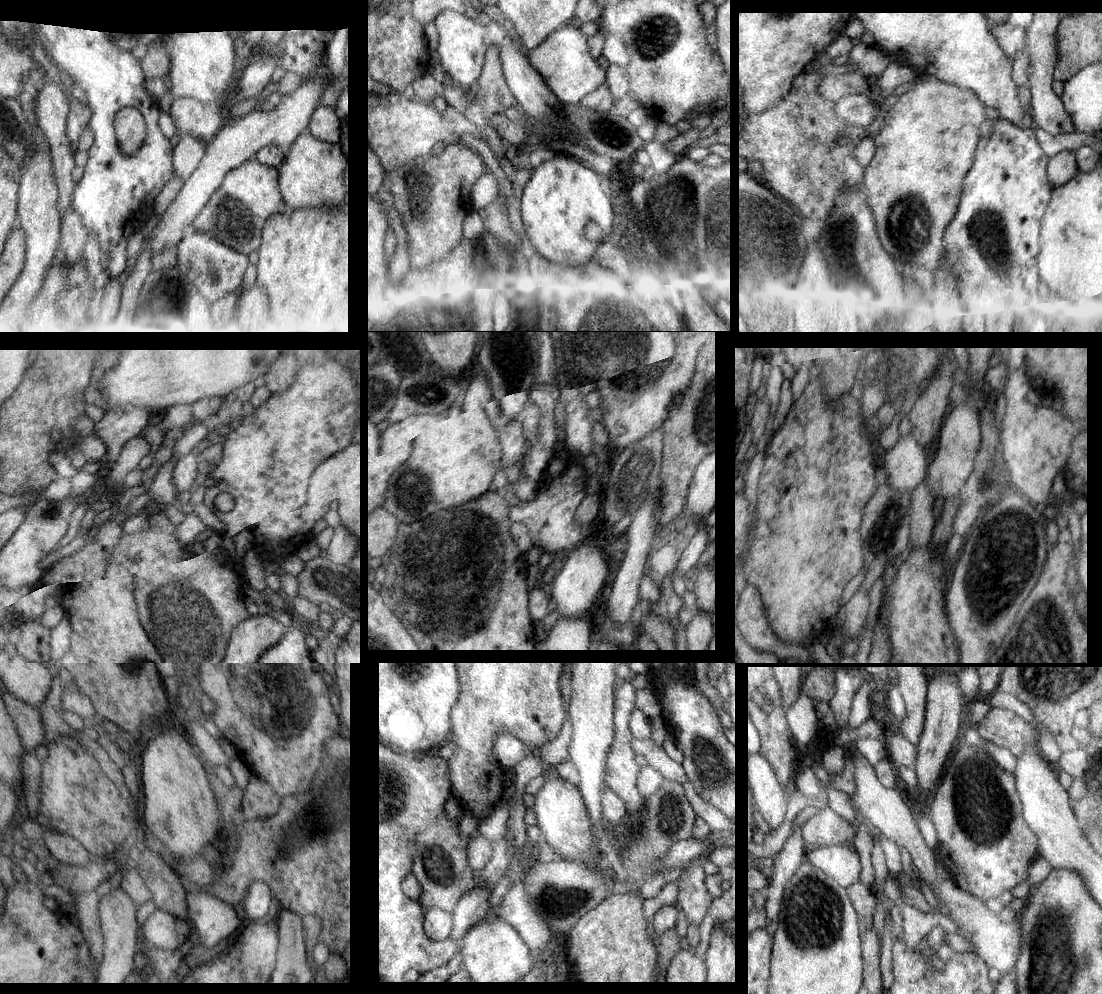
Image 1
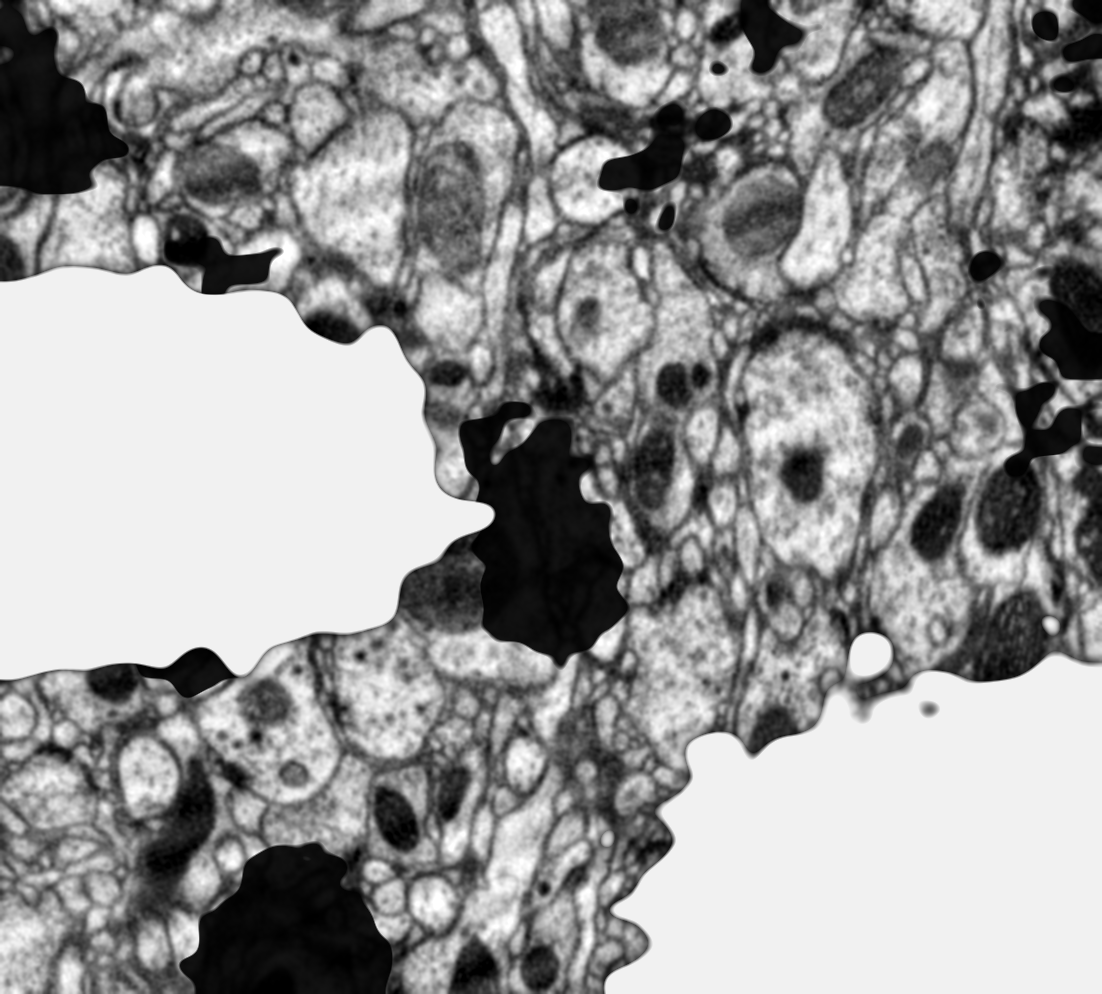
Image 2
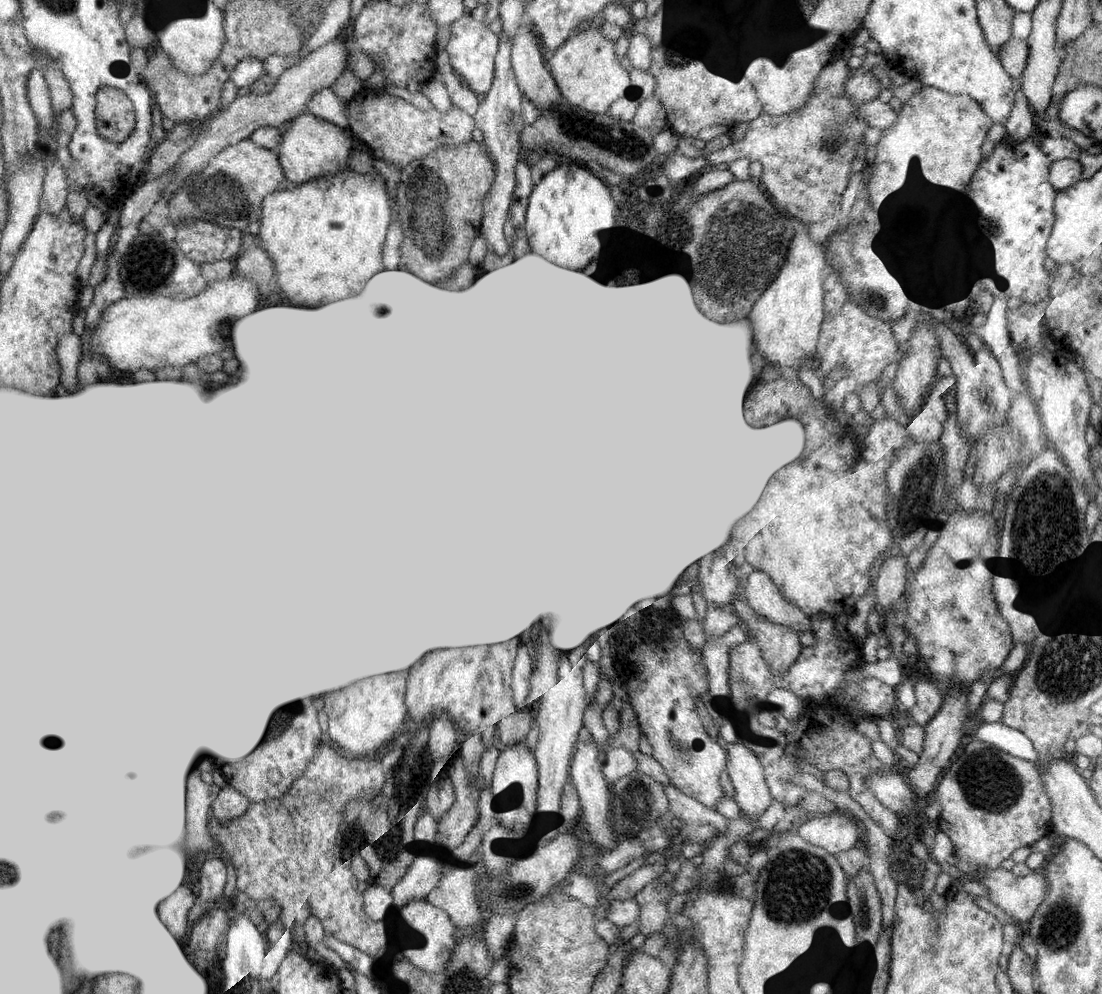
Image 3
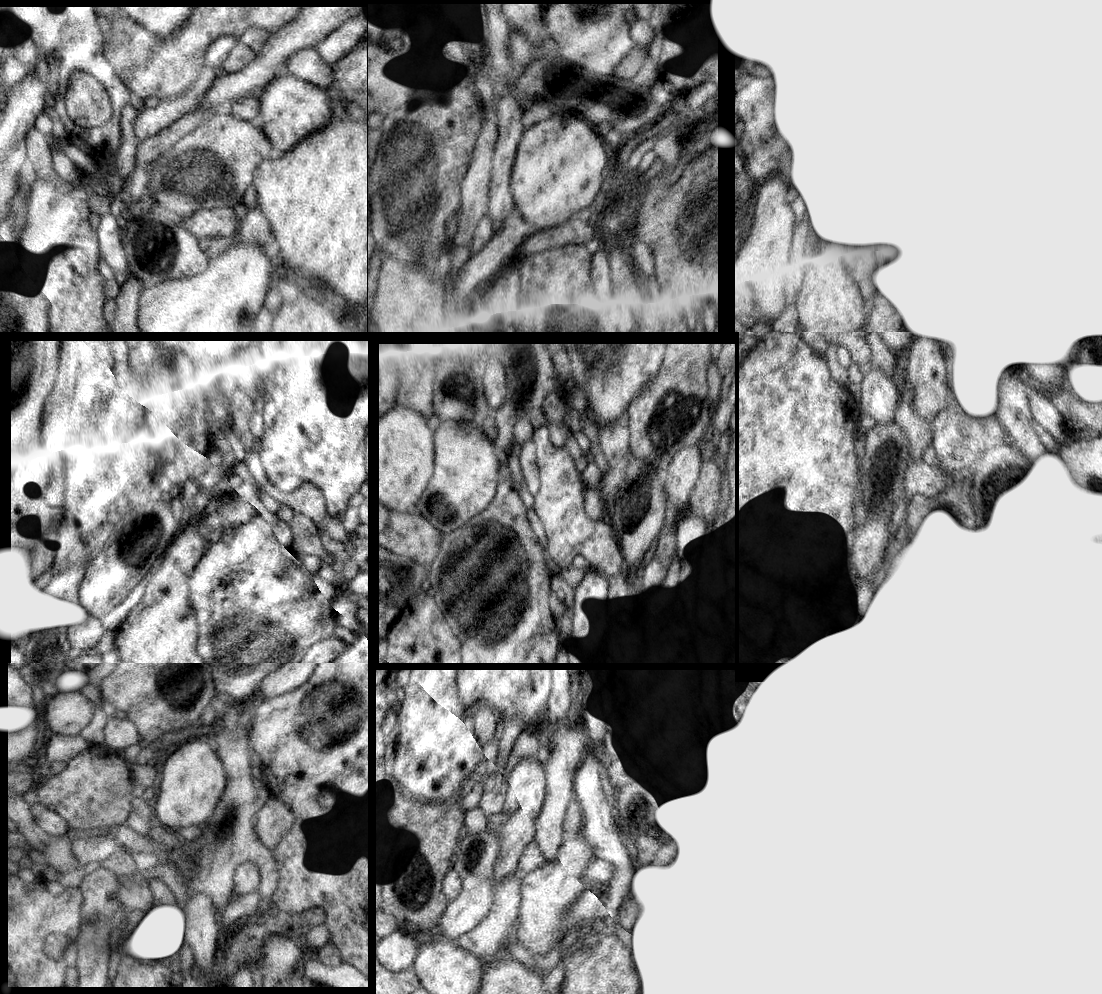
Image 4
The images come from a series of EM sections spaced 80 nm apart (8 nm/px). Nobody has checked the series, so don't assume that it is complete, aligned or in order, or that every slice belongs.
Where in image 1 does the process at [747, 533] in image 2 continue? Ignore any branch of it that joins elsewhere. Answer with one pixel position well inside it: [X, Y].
[708, 588]

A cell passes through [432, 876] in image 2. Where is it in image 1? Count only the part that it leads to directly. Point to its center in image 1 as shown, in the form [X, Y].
[496, 954]

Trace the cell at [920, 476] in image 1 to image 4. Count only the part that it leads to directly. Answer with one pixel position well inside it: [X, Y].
[878, 397]

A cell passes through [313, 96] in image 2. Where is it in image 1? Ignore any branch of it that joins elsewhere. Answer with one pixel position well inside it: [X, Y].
[315, 174]

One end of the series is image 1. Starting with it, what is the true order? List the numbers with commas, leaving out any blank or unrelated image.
1, 3, 4, 2

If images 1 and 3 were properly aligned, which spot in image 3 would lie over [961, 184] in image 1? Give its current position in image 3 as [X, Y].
[963, 185]

